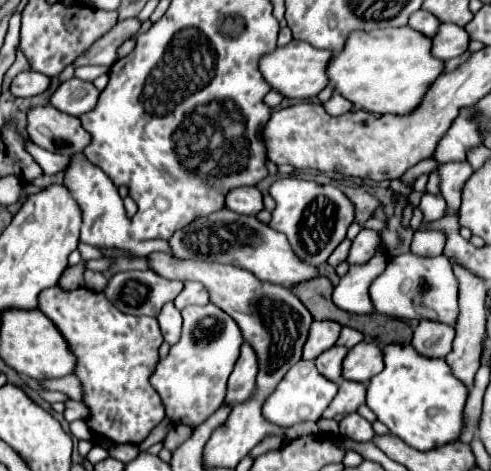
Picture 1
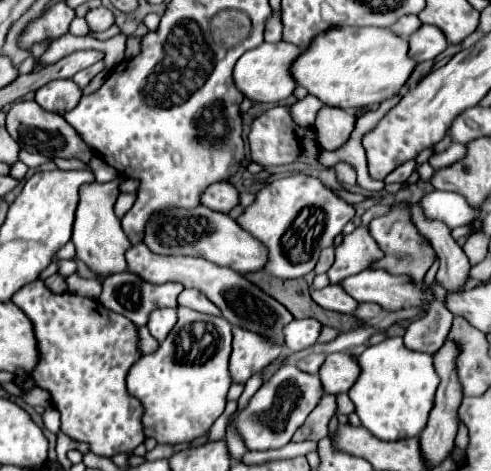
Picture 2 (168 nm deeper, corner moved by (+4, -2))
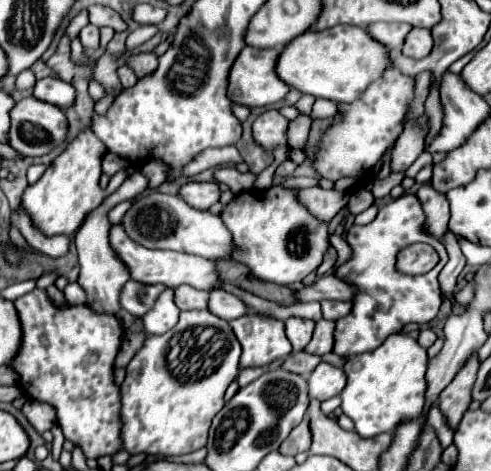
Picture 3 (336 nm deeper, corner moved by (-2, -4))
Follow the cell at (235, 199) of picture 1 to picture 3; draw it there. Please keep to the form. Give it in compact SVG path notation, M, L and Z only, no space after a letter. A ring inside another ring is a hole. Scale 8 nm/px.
M189 182L179 190L179 194L197 210L209 210L221 198L217 182Z

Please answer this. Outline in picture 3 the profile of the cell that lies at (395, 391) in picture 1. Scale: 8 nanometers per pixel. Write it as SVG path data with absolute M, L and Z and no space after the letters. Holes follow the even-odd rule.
M391 334L379 348L351 356L343 366L347 372L347 388L341 392L341 408L355 422L355 430L363 438L383 432L395 432L407 420L423 418L427 392L427 352L407 334Z

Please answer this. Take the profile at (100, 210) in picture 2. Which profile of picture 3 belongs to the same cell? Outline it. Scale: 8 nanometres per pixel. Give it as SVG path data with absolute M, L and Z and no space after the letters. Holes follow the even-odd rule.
M133 172L113 194L105 196L105 200L85 216L79 232L75 234L75 246L77 246L77 254L79 254L79 266L81 266L77 282L87 292L87 306L95 308L95 312L117 314L121 310L119 308L119 288L123 288L123 284L129 280L127 266L121 262L121 258L109 244L109 232L111 232L113 224L109 222L107 214L119 202L135 200L145 188L147 188L147 178L141 172Z

